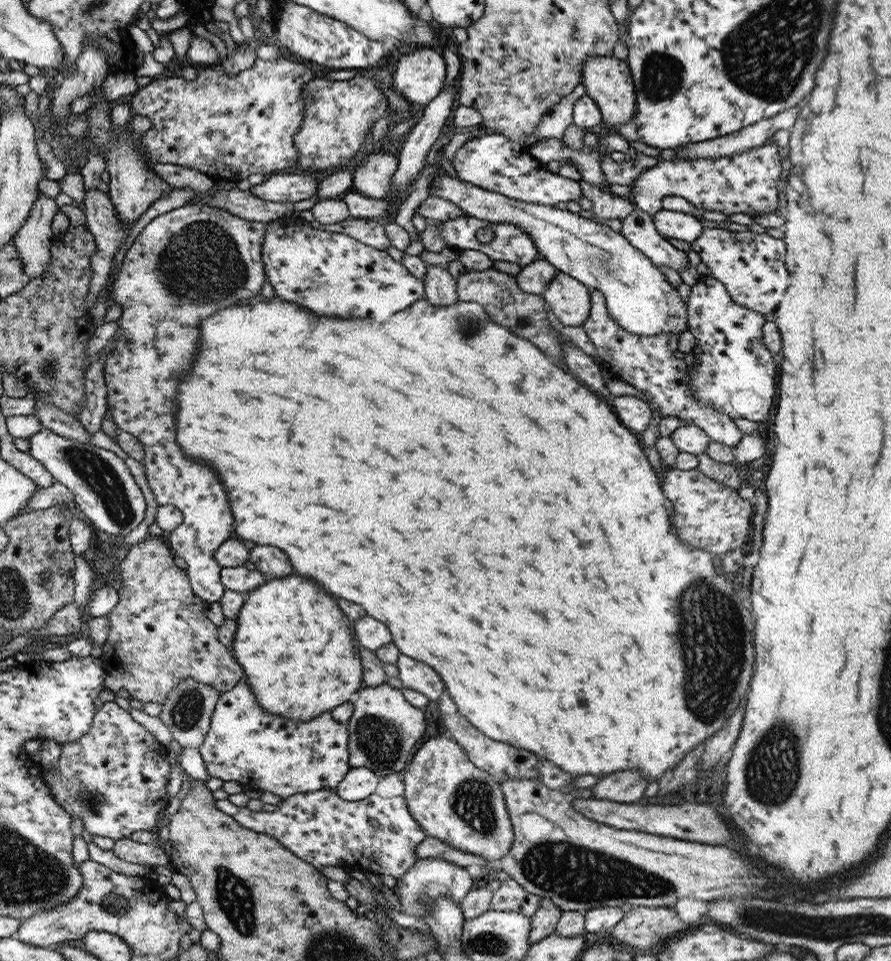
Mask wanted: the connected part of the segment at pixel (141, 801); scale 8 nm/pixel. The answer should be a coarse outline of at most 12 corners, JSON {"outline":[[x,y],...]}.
{"outline":[[116,701],[48,791],[93,836],[156,828],[166,748]]}

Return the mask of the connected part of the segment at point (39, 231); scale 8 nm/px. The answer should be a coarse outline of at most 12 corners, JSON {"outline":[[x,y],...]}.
{"outline":[[40,191],[13,238],[28,278],[48,271],[59,207]]}

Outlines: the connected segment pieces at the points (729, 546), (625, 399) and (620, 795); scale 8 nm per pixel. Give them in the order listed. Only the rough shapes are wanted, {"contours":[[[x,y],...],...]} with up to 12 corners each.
{"contours":[[[692,470],[661,487],[678,537],[720,558],[742,549],[755,506]],[[613,397],[612,408],[625,427],[643,433],[652,419],[646,401]],[[636,768],[607,774],[594,799],[634,803],[648,787]]]}

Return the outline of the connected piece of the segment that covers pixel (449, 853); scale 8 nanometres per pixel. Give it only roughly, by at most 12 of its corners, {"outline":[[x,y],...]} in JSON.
{"outline":[[427,836],[418,858],[444,859],[458,866],[488,866],[484,857]]}

